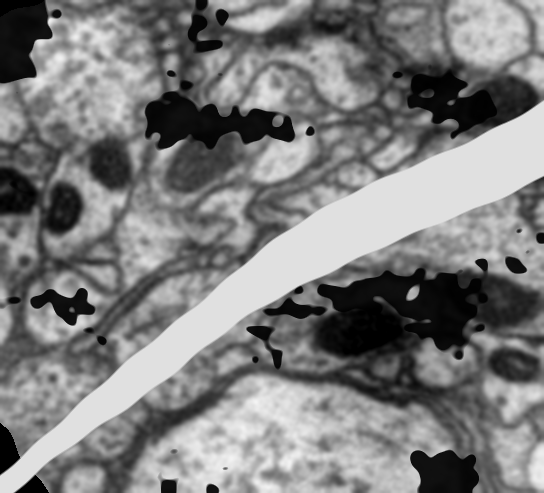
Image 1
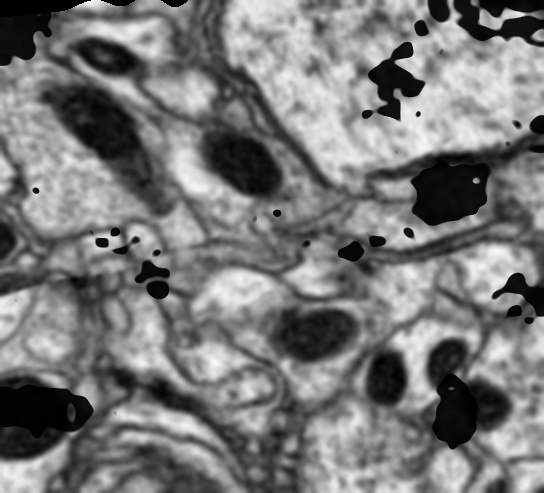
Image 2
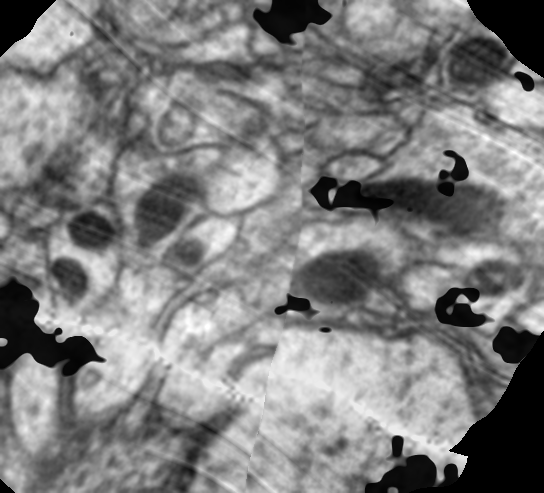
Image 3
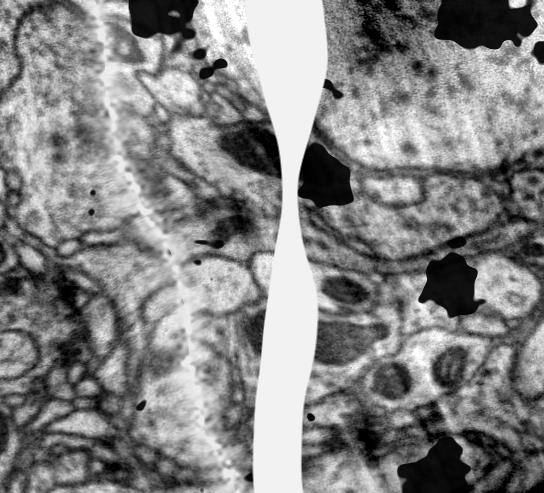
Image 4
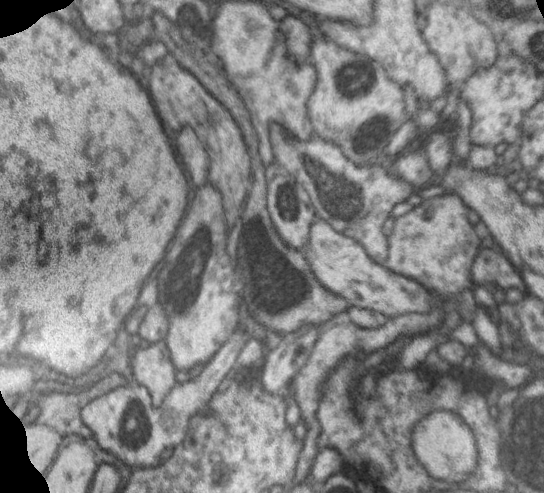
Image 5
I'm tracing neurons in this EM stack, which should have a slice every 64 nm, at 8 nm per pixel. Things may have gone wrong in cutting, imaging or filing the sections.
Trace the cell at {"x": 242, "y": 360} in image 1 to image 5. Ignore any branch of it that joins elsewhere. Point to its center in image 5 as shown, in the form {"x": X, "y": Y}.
{"x": 193, "y": 153}

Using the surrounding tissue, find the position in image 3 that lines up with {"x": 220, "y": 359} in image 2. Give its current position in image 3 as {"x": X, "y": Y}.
{"x": 218, "y": 125}

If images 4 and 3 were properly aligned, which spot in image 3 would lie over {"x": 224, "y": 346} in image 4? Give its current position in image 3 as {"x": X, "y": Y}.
{"x": 178, "y": 159}

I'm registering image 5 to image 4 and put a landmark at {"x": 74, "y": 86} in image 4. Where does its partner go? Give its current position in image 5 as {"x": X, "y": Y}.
{"x": 177, "y": 482}

